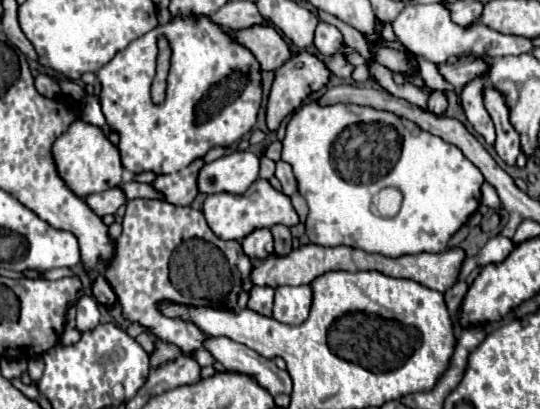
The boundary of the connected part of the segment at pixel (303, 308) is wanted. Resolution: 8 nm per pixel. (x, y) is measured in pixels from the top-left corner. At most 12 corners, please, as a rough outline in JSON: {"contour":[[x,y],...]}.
{"contour":[[278,286],[272,318],[302,324],[312,306],[310,286]]}

